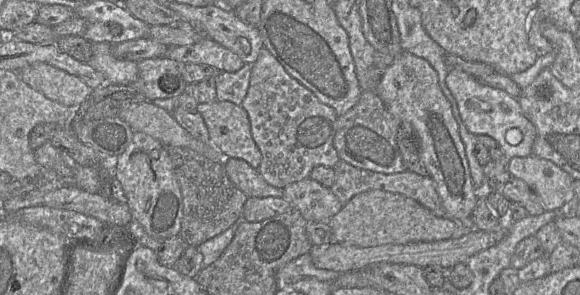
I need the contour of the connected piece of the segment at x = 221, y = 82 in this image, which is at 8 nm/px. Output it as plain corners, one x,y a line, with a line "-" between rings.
244,64
236,72
218,72
215,75
216,100
230,101
241,106
245,98
253,64

